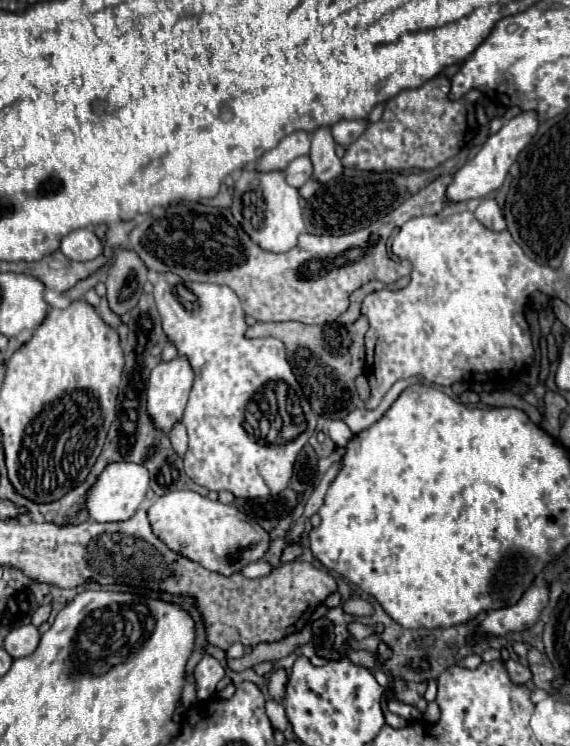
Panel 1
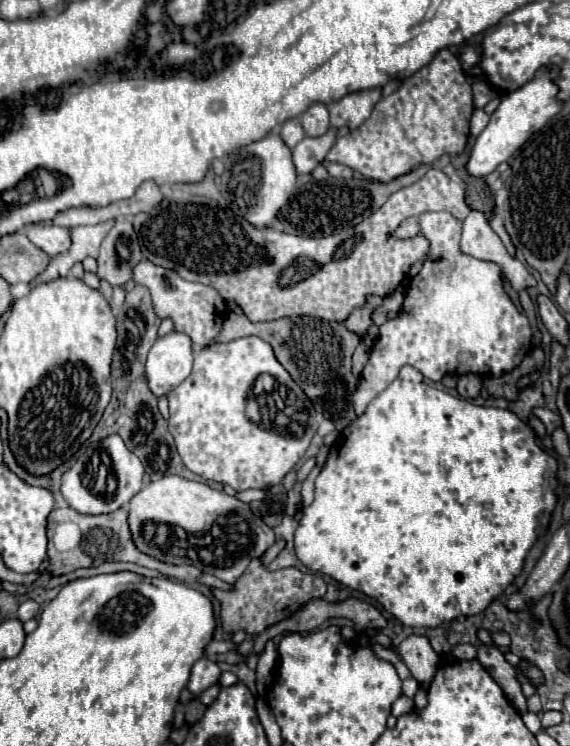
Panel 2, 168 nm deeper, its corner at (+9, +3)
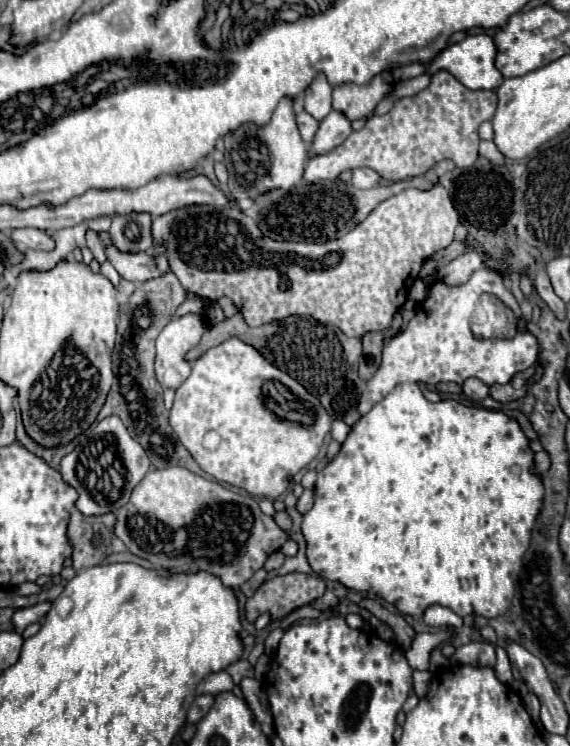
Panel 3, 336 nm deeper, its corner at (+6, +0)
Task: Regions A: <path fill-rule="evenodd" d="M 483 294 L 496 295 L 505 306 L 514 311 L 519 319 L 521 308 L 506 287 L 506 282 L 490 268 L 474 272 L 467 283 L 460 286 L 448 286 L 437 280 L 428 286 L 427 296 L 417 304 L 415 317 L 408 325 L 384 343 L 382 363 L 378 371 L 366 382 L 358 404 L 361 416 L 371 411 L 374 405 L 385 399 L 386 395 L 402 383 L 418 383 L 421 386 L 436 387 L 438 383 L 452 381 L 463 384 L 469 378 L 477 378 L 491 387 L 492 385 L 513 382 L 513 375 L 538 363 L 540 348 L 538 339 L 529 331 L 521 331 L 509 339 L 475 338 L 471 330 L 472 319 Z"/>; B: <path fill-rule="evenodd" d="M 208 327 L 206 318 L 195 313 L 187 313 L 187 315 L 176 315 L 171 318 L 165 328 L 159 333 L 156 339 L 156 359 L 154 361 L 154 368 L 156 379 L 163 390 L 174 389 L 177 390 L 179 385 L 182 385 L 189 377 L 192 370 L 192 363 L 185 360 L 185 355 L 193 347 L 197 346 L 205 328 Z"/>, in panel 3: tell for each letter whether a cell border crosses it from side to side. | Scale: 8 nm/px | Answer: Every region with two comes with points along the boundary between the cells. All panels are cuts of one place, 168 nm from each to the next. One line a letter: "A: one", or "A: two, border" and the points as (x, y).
A: one
B: one

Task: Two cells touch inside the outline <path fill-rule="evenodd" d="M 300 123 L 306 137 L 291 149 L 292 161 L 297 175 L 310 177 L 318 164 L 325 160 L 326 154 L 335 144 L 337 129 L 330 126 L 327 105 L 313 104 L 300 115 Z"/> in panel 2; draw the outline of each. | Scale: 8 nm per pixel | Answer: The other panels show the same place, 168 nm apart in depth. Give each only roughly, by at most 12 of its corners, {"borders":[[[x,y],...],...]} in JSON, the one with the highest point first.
{"borders":[[[327,105],[300,115],[306,137],[319,138],[331,128]],[[337,129],[305,137],[291,149],[299,177],[310,177],[335,144]]]}

